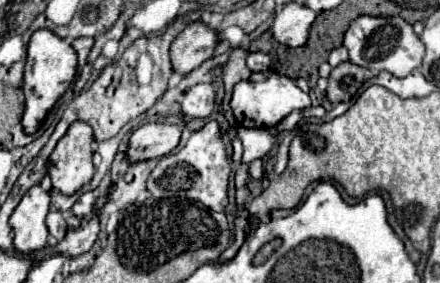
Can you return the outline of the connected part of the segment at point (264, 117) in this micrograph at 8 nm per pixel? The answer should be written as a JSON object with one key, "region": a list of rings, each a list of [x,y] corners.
{"region":[[[270,74],[268,80],[264,82],[252,82],[252,80],[242,80],[234,86],[234,94],[230,100],[230,108],[234,112],[236,124],[244,128],[266,128],[266,126],[276,126],[284,116],[288,116],[292,110],[304,110],[310,108],[310,96],[302,92],[294,80],[280,76],[280,74]]]}

